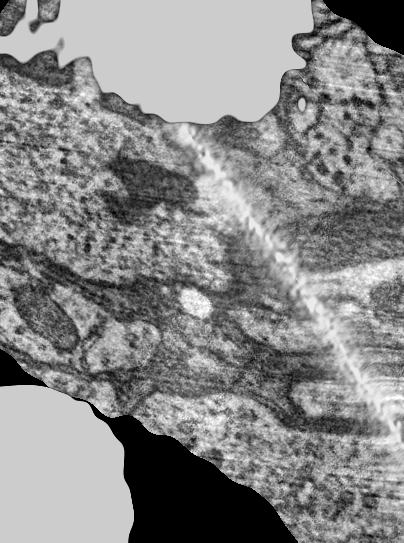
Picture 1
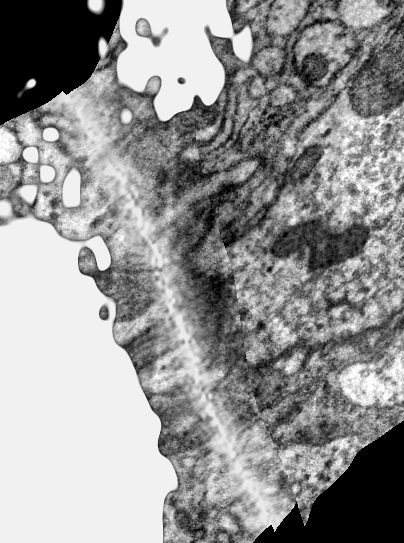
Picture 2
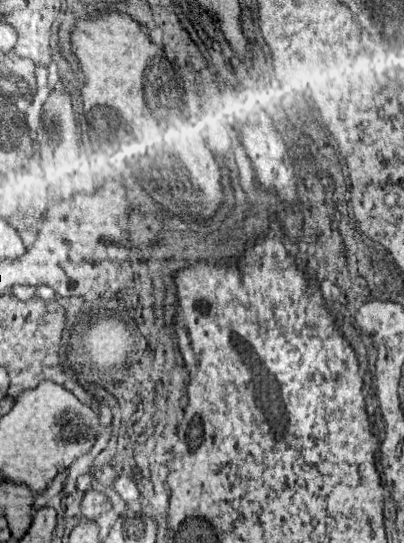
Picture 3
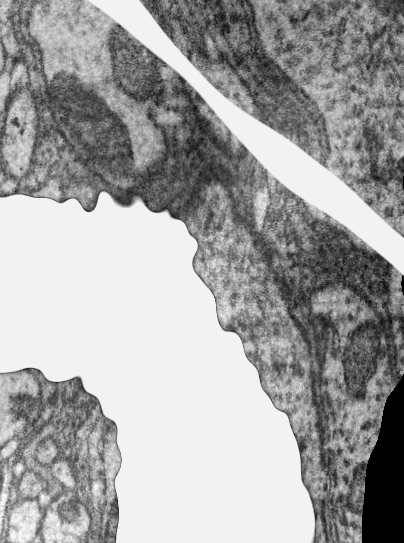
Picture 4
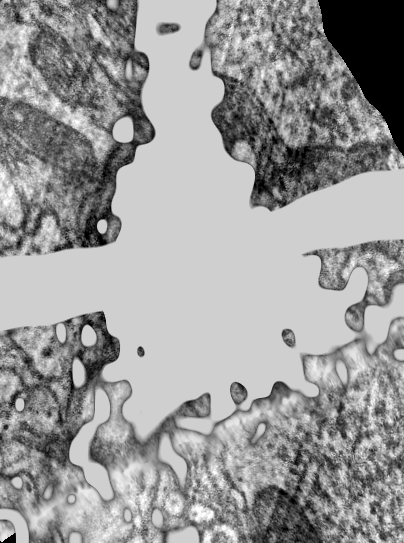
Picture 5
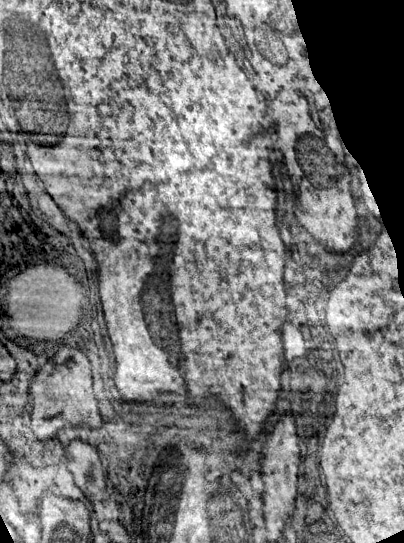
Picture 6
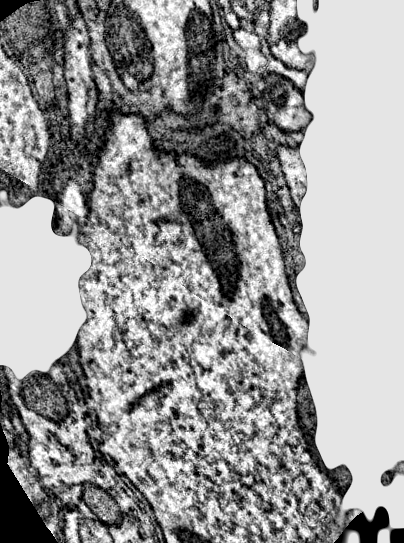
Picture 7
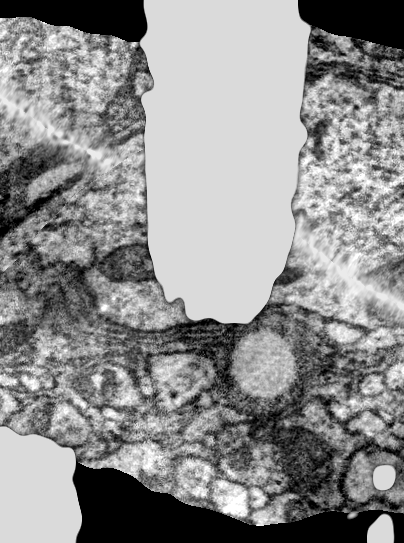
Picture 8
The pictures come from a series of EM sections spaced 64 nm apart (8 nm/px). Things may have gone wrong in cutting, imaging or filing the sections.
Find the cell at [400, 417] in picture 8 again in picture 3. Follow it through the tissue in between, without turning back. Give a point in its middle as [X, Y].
[95, 503]

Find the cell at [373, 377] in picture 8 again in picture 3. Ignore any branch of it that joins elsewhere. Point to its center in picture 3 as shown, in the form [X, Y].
[106, 476]

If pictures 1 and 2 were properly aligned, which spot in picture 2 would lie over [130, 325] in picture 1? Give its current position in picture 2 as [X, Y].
[365, 362]

